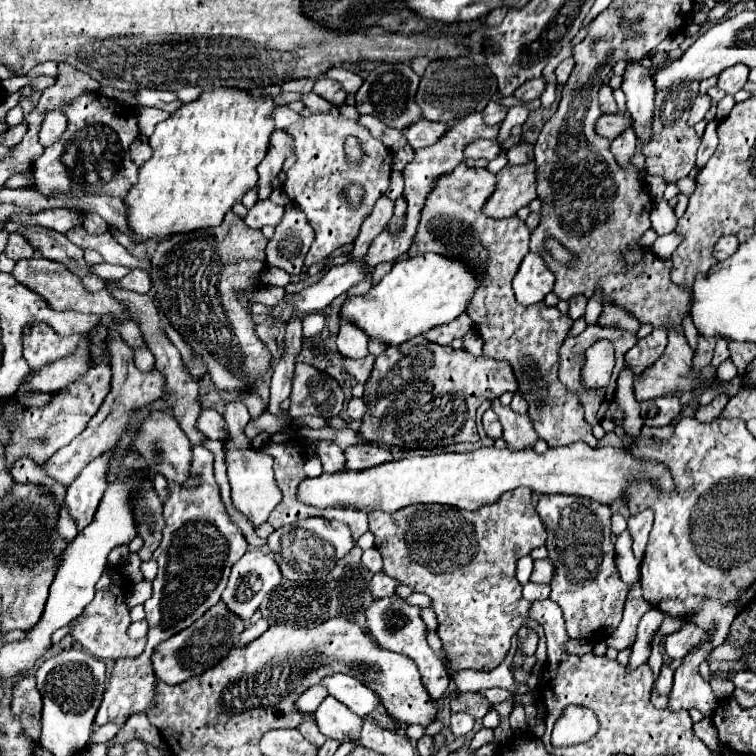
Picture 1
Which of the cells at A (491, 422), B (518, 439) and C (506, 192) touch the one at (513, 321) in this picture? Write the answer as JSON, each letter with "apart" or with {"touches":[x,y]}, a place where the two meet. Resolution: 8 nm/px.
{"A":"apart","B":{"touches":[533,425]},"C":{"touches":[487,199]}}

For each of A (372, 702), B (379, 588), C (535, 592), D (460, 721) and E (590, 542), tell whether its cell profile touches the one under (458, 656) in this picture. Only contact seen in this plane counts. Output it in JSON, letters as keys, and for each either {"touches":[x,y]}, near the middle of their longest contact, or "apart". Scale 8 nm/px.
{"A":"apart","B":{"touches":[392,576]},"C":{"touches":[522,596]},"D":"apart","E":{"touches":[541,521]}}

